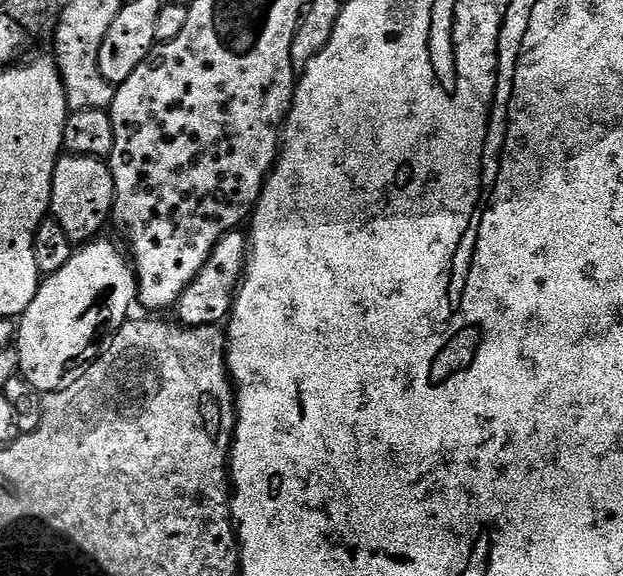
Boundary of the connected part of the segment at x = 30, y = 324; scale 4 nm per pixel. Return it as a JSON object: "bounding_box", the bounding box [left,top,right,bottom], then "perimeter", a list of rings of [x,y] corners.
{"bounding_box":[17,237,138,393],"perimeter":[[[98,237],[74,250],[71,261],[59,273],[44,276],[31,305],[17,323],[17,366],[20,378],[34,392],[48,393],[64,387],[74,373],[80,372],[94,358],[93,342],[106,323],[109,329],[121,327],[130,318],[129,311],[138,302],[137,277],[126,252],[106,237]]]}

